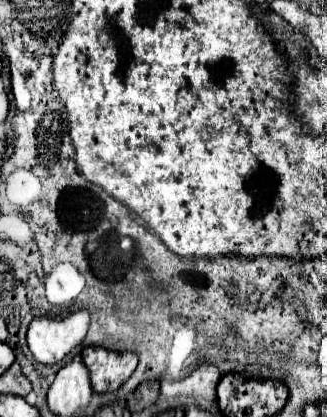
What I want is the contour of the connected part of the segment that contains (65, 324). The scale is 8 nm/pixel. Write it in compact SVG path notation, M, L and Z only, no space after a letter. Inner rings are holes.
M75 311L63 319L33 319L27 331L27 345L37 363L55 365L85 341L87 329L87 311Z

